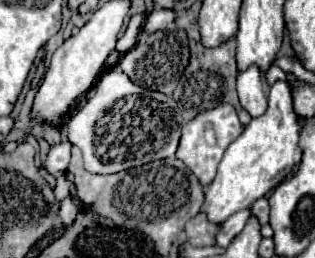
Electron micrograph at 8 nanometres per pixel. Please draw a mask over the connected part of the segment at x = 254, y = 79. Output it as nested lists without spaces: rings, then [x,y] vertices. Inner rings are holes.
[[[250,66],[242,72],[238,72],[240,104],[242,104],[242,108],[248,110],[248,114],[252,118],[266,112],[266,100],[268,100],[266,90],[268,90],[268,86],[266,86],[264,76],[258,66]]]

